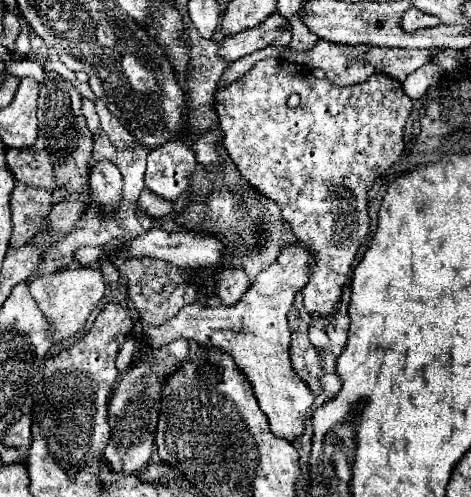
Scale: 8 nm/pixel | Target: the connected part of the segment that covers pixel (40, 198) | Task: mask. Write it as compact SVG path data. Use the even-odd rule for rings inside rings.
M16 182L10 200L11 218L14 228L10 248L20 248L46 224L53 209L51 194L44 188L34 188L24 182Z

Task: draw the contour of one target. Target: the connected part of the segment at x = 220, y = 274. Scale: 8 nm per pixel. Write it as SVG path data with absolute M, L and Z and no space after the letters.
M240 266L220 268L216 272L216 282L216 294L224 306L234 306L242 298L242 294L252 286Z

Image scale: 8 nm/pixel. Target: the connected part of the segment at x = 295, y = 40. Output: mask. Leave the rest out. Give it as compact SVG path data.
M290 18L290 24L292 24L292 42L290 42L290 46L294 50L312 50L320 42L320 38L300 18Z

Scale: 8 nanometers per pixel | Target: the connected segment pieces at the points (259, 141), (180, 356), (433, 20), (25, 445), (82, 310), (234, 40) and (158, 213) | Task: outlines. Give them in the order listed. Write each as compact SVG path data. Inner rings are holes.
M264 58L260 62L256 62L252 66L250 72L246 72L242 78L238 78L236 82L228 84L228 86L218 86L216 94L214 94L214 108L218 114L218 126L224 134L224 146L230 154L230 158L234 160L234 164L238 166L240 174L244 180L248 180L252 186L256 186L256 190L260 190L262 194L266 194L270 200L274 200L280 208L282 208L282 216L284 220L292 226L292 232L296 234L298 242L304 244L304 248L308 248L308 252L312 252L314 264L310 270L310 278L308 284L302 288L304 294L304 306L312 312L312 314L326 314L328 310L334 308L334 304L340 300L340 290L342 286L346 286L346 282L352 276L352 264L356 258L358 248L366 242L368 232L370 232L370 216L368 216L368 190L372 188L374 180L380 178L404 152L404 124L408 114L412 112L412 100L404 94L402 86L398 80L390 80L390 76L384 74L372 74L366 82L360 82L356 86L346 86L346 88L338 88L334 84L330 84L328 80L318 80L314 78L314 74L310 72L308 66L304 64L294 64L288 60L276 60L276 58ZM290 94L298 94L300 96L300 104L296 108L288 106L288 98Z
M134 334L136 340L136 358L130 362L128 370L122 374L118 386L112 390L112 398L108 404L108 424L110 424L110 440L104 450L108 456L108 464L118 472L142 472L152 456L152 446L156 438L160 402L164 384L172 374L176 374L182 364L188 360L188 340L178 338L164 346L150 346L140 340L142 334Z
M410 8L404 16L402 16L402 28L406 32L414 32L414 30L420 30L420 28L432 28L432 26L438 26L440 24L440 18L438 16L430 16L430 14L424 14L416 8Z
M24 414L18 422L14 422L6 432L4 432L4 446L16 446L22 450L28 450L32 444L32 436L30 436L30 414Z
M76 268L76 270L62 270L58 274L44 274L30 282L30 294L36 300L38 308L44 312L44 316L48 318L52 330L52 344L60 344L76 336L84 328L90 312L104 296L104 290L106 282L102 278L102 272L92 268Z
M274 12L258 26L248 28L246 32L238 32L234 36L226 36L222 40L220 56L228 62L234 62L246 54L252 54L258 48L266 48L288 28L290 28L288 20L284 16L280 16L278 12Z
M148 190L140 192L136 204L140 210L144 210L148 214L148 218L164 218L172 212L172 202L160 200L158 196L152 196Z

